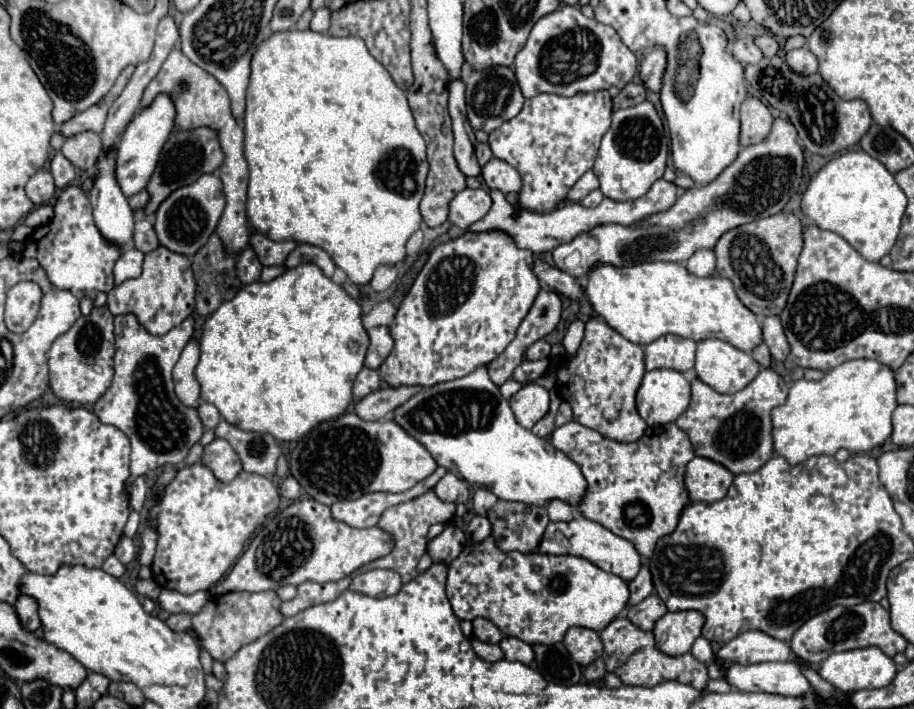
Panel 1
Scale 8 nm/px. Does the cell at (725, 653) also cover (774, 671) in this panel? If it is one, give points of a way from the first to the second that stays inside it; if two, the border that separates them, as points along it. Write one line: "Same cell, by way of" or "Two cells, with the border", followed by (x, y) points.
Two cells, with the border (724, 666), (728, 667), (730, 664), (732, 664), (732, 662), (739, 662), (743, 665), (773, 661), (787, 662), (788, 660), (791, 660), (793, 658)

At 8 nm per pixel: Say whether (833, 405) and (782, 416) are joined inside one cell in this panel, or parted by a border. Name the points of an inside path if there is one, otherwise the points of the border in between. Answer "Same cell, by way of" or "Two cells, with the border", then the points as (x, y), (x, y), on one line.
Same cell, by way of (809, 419)

